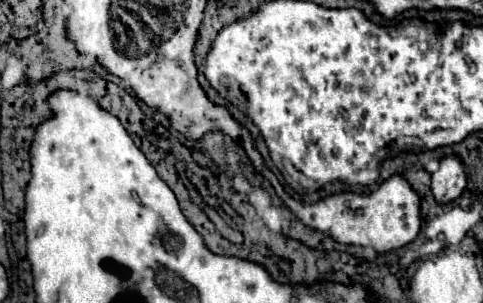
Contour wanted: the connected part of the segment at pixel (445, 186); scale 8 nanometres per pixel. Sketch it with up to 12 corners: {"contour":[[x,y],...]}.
{"contour":[[456,155],[440,159],[432,175],[436,201],[450,203],[466,187],[464,163]]}

